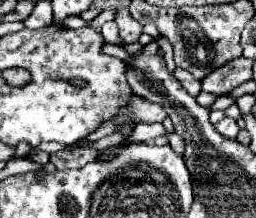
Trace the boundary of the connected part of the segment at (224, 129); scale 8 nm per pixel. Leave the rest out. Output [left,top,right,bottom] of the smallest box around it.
[215,116,239,138]

